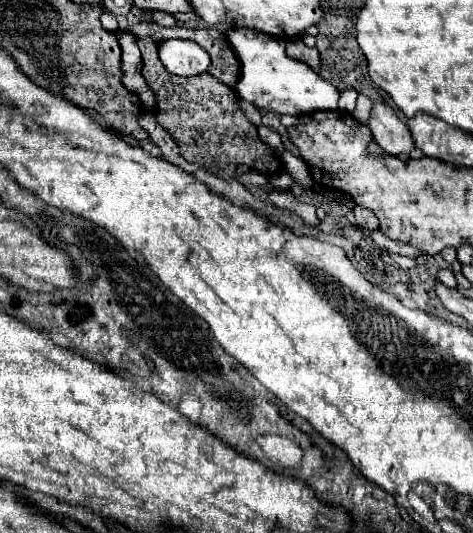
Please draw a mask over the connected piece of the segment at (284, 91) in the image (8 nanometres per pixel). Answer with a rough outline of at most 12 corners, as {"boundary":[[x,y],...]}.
{"boundary":[[250,28],[226,38],[235,88],[262,110],[338,108],[340,90],[288,58],[284,40]]}

